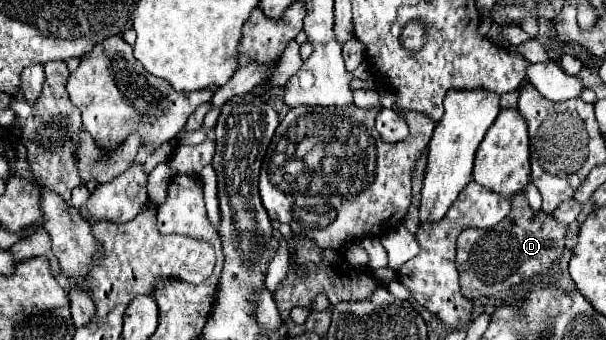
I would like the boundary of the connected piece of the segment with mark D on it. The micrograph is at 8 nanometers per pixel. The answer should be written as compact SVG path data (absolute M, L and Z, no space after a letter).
M516 195L512 211L506 219L490 229L468 229L458 237L456 265L460 271L460 291L466 297L490 297L512 285L522 283L530 275L544 273L564 251L566 231L552 215L532 211L524 195Z

